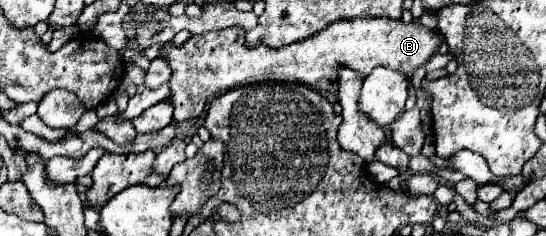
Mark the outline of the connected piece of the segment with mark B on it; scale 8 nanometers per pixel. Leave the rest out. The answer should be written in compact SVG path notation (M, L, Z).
M353 19L353 21L335 21L331 27L323 29L317 35L307 37L301 43L293 43L293 45L285 45L281 49L269 49L269 47L245 47L243 45L243 29L241 27L227 27L227 29L219 29L219 31L209 31L203 35L191 35L183 45L175 45L173 41L165 43L161 47L159 57L167 59L167 63L173 69L173 75L169 79L171 87L171 103L175 105L175 121L185 121L185 119L193 119L199 117L199 113L203 111L203 107L207 105L207 101L215 99L221 93L227 93L229 89L237 89L243 85L258 83L262 81L283 81L284 83L301 83L309 89L317 89L317 91L329 91L329 93L337 93L337 73L335 67L337 65L349 65L357 71L361 71L363 75L369 75L377 65L385 65L389 69L397 69L401 73L411 75L417 67L421 67L423 63L427 63L431 59L431 55L435 55L443 43L443 35L435 29L427 29L419 23L405 23L401 19Z

